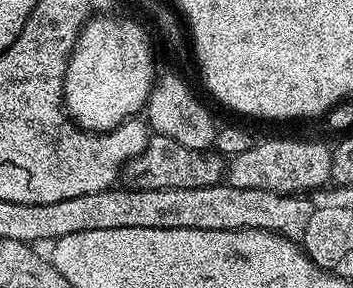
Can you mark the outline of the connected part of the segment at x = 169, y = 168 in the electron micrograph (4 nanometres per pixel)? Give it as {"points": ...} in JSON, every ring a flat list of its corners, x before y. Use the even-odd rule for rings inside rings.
{"points":[[151,135,145,150,132,158,122,169,121,179,127,188,140,190,168,190,169,188,199,188,221,184,224,180,227,161,210,148,192,150,172,142,172,138]]}

